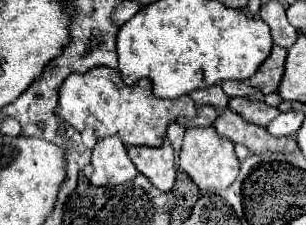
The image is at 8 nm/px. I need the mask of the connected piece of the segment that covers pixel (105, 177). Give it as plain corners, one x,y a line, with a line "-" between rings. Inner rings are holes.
104,137
96,143
92,151
92,167
94,173
90,177
90,183
98,187
116,187
128,183
138,175
134,163
126,153
126,147
118,137

